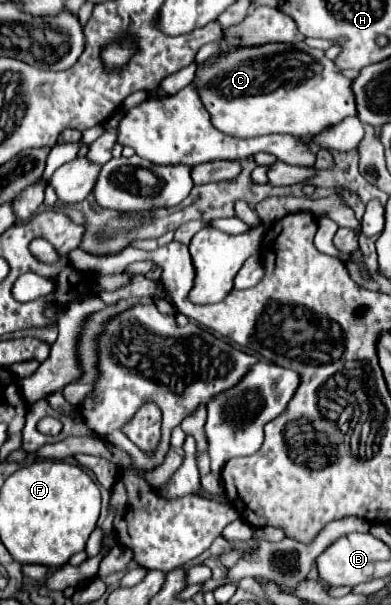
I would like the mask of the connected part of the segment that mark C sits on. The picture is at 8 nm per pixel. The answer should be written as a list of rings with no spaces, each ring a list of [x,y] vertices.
[[[305,42],[265,44],[257,48],[239,48],[227,52],[219,58],[213,58],[211,64],[199,64],[195,84],[203,104],[211,114],[215,128],[237,138],[255,138],[275,132],[295,136],[317,136],[319,132],[323,132],[323,128],[331,128],[331,124],[337,124],[347,116],[357,116],[355,94],[351,92],[353,78],[343,76],[335,62],[329,60],[323,50],[309,48]]]

